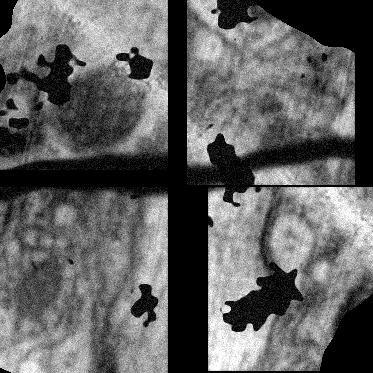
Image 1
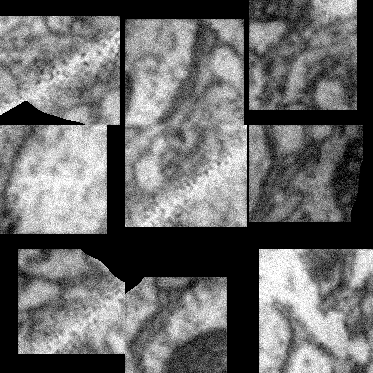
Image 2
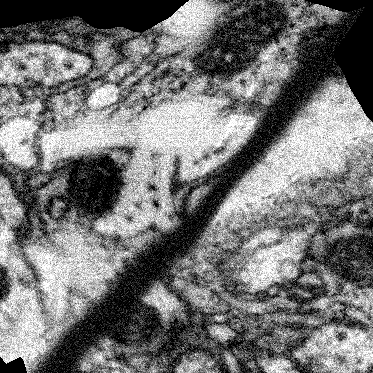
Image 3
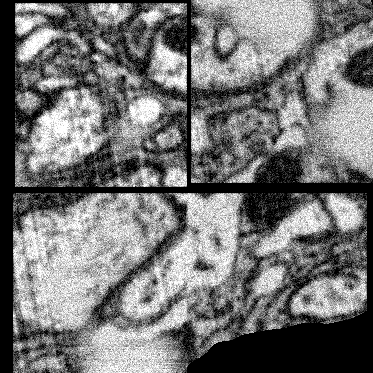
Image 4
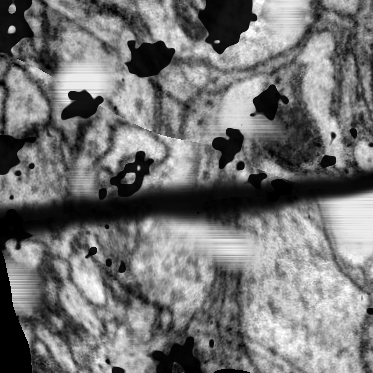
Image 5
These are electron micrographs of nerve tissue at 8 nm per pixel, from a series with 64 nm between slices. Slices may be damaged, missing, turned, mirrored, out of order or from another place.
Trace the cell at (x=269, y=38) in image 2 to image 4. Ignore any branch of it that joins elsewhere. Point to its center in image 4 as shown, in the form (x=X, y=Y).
(x=21, y=25)

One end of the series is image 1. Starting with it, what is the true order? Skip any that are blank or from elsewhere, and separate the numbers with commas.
1, 2, 3, 4, 5

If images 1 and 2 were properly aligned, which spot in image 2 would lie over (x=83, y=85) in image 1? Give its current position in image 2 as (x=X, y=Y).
(x=185, y=346)

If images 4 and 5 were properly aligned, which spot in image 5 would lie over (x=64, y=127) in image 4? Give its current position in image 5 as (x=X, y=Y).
(x=172, y=259)

